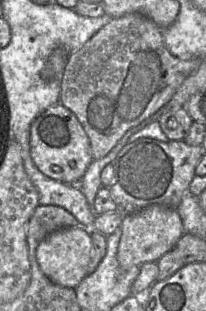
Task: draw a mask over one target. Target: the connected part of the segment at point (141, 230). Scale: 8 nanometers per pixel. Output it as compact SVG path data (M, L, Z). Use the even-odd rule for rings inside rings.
M159 205L148 206L133 214L124 216L121 232L117 259L123 270L157 262L166 253L172 251L185 234L183 222L177 209Z

